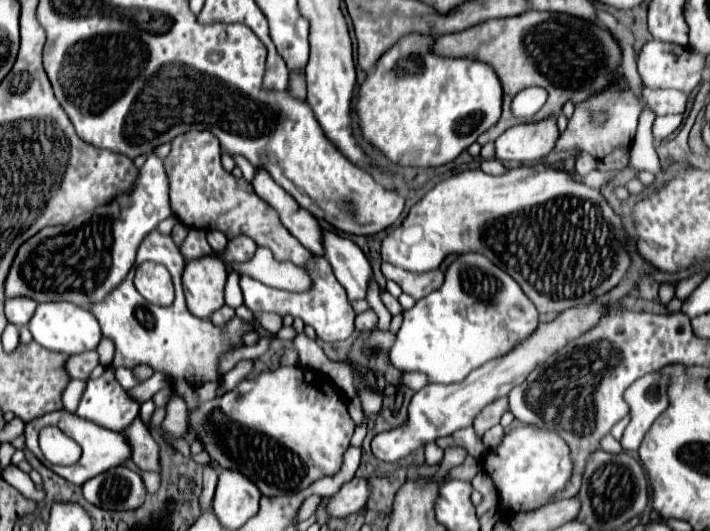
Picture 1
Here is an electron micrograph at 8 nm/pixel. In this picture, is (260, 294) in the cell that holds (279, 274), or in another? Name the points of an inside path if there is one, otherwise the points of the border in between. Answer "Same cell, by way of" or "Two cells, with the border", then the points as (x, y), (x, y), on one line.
Two cells, with the border (240, 275), (250, 276), (267, 286), (272, 286), (279, 290), (301, 293), (312, 288), (312, 278), (308, 277), (305, 269)

